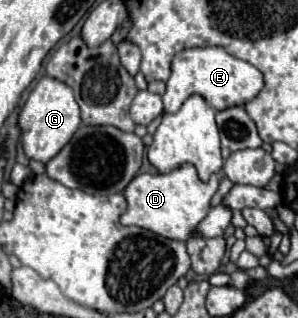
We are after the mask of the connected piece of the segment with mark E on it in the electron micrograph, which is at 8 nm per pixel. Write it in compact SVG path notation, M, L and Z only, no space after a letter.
M188 48L174 56L172 74L166 82L164 112L178 112L188 96L202 96L214 110L226 110L230 106L244 106L264 88L264 74L246 60L230 56L222 48Z

